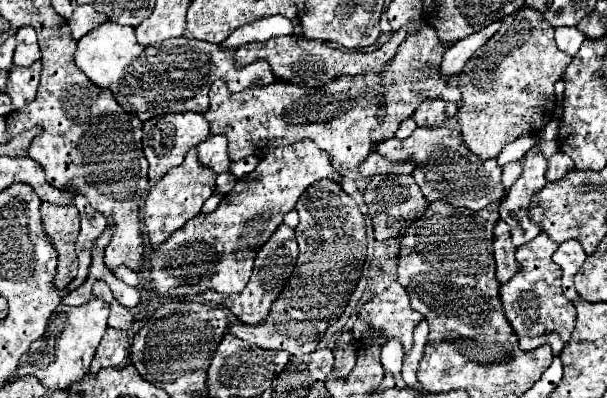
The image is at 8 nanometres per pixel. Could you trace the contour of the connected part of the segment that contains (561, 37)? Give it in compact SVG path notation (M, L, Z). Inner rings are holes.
M556 28L556 44L562 52L574 56L584 42L584 34L578 28Z

